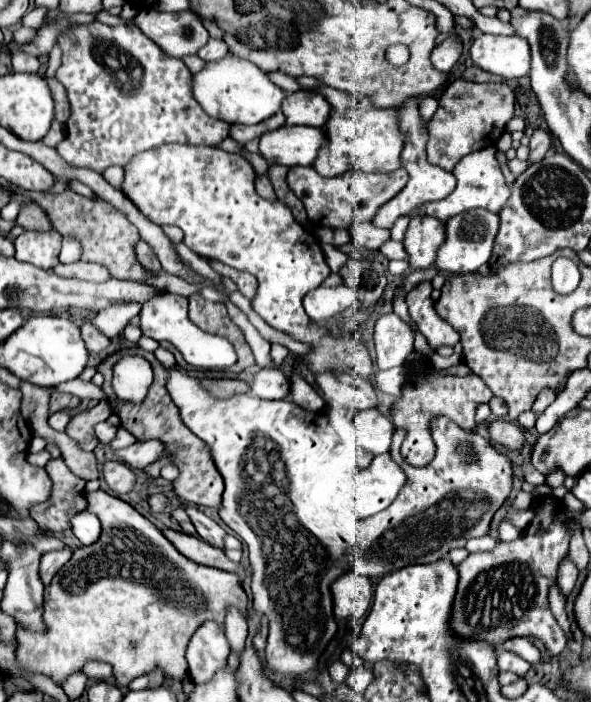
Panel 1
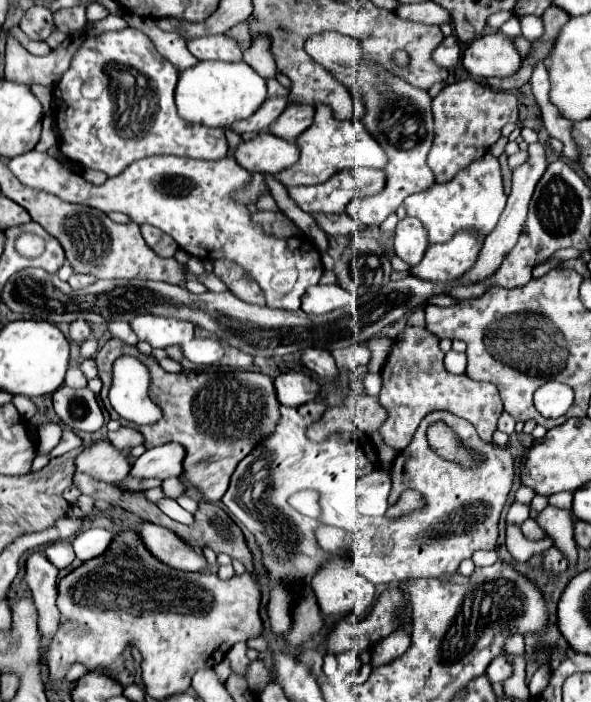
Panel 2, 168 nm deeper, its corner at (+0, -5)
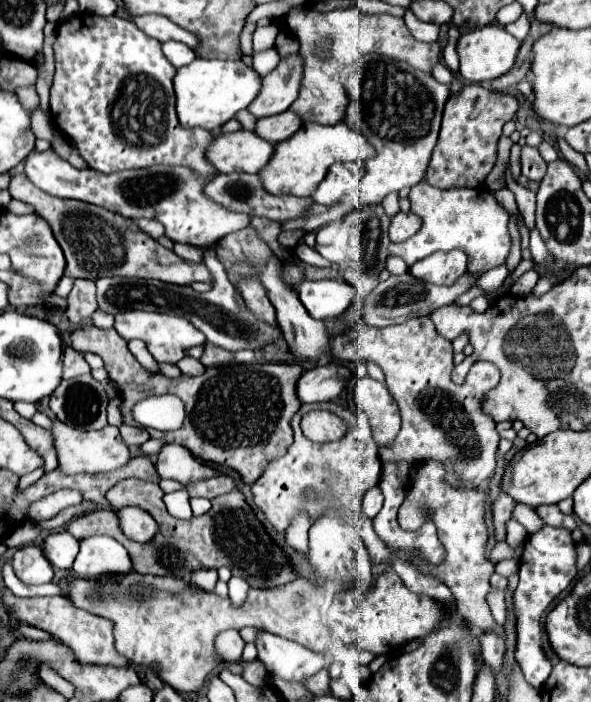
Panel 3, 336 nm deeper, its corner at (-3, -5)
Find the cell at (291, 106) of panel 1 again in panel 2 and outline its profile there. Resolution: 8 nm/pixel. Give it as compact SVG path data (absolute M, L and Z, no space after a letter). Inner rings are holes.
M289 103L287 109L281 113L281 119L273 123L273 135L281 139L297 139L305 129L311 127L315 117L315 107L313 105L299 105L299 103Z

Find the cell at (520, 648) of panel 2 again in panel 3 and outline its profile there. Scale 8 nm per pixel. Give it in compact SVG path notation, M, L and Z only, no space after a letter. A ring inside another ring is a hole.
M491 590L486 596L486 601L490 607L494 620L499 625L503 626L507 618L504 590Z

